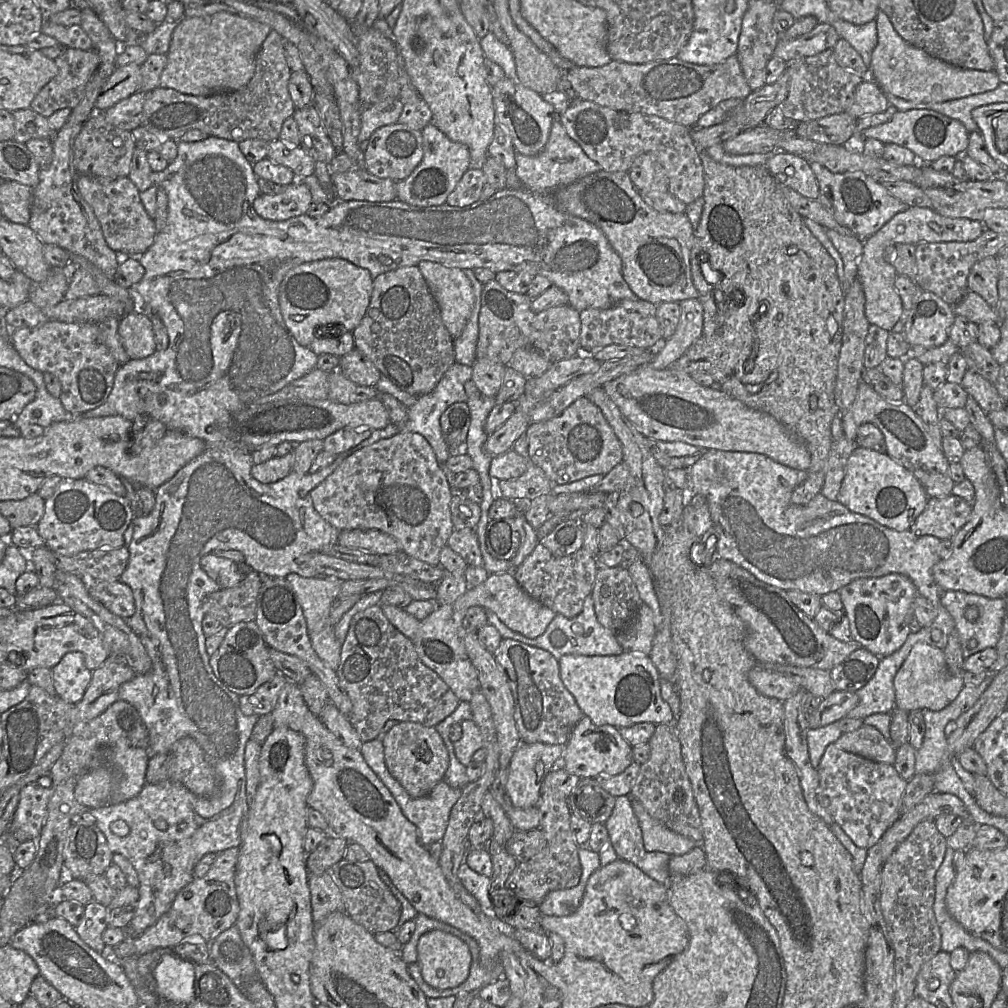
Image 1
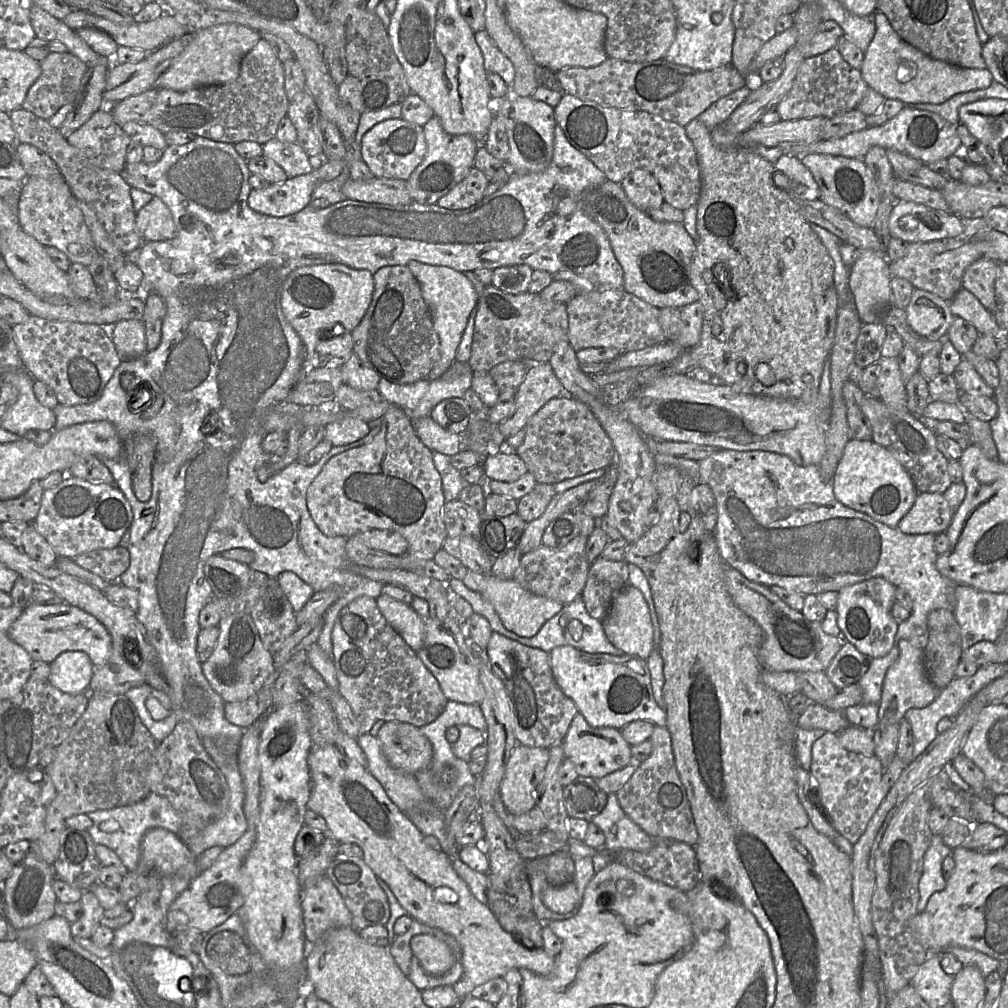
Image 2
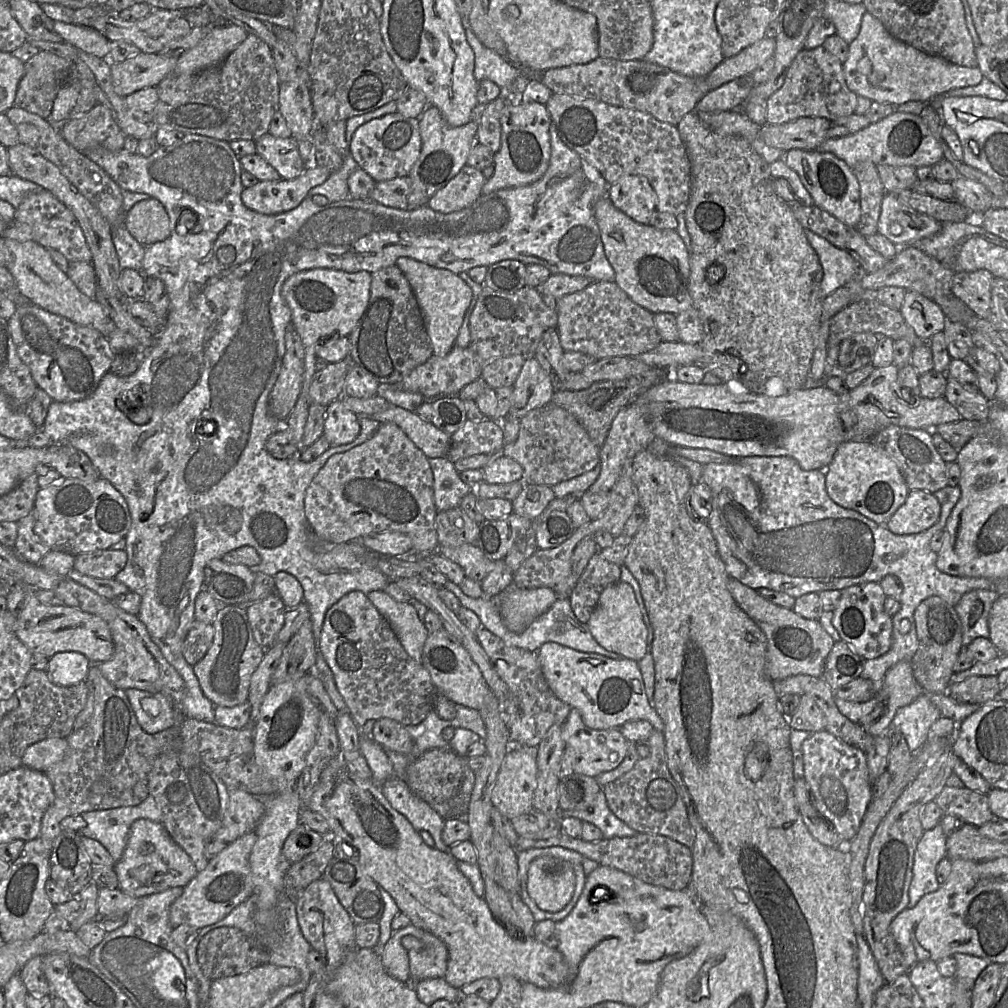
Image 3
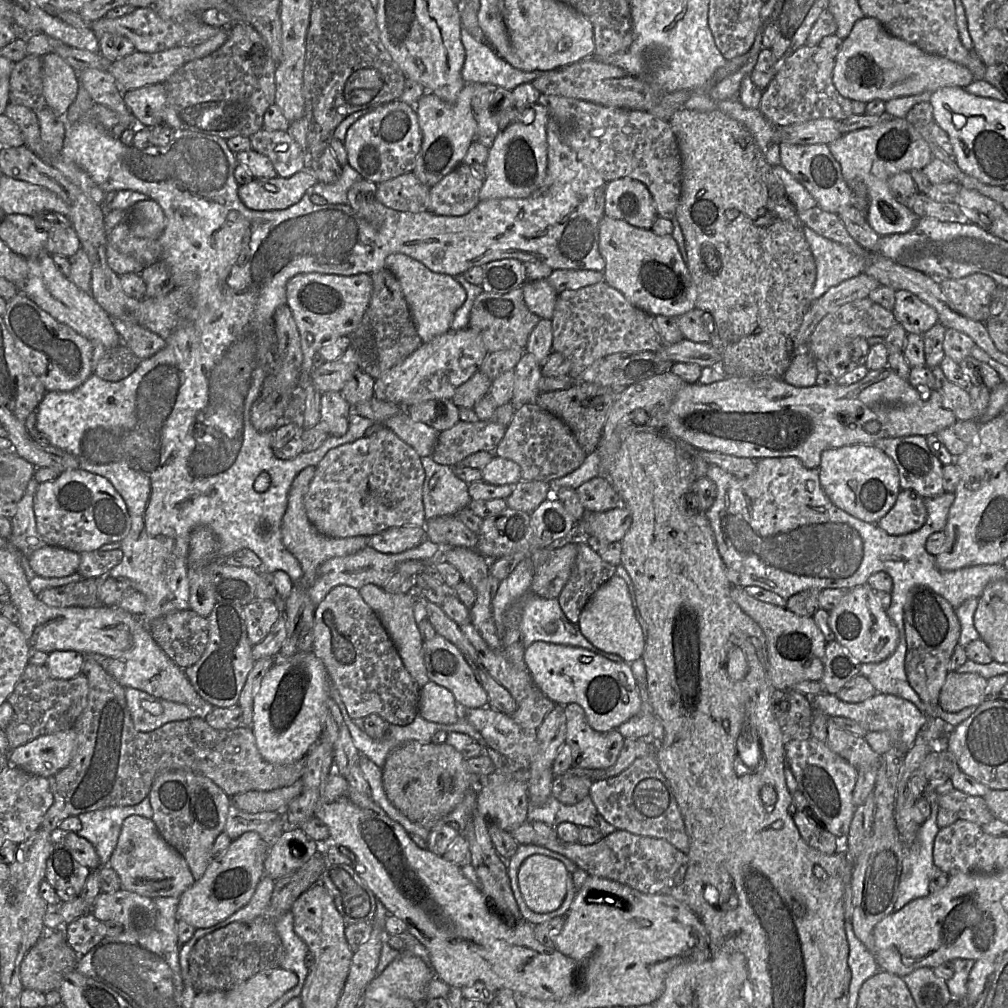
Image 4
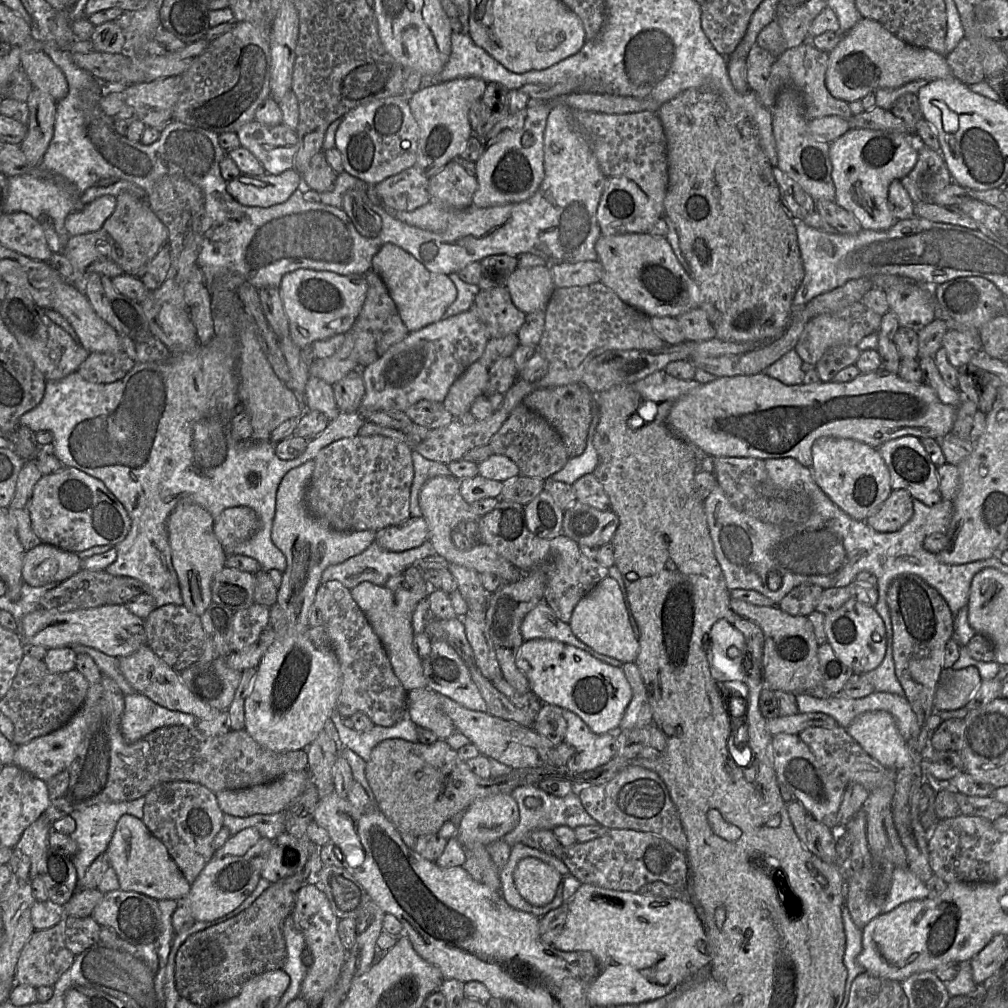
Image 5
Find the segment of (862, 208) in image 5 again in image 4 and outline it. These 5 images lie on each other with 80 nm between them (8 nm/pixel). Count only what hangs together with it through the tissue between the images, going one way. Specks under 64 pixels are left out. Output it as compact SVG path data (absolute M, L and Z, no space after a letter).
M891 117L873 127L843 134L828 146L855 195L856 186L862 185L866 188L869 199L866 219L871 228L880 236L909 232L920 217L895 199L887 181L896 173L923 169L934 158L923 135L905 117Z

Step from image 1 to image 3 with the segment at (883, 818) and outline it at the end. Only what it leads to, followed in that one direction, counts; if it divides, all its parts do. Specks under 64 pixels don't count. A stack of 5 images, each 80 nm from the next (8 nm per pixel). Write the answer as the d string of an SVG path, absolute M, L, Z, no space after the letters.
M825 730L812 733L803 742L801 749L804 769L802 778L807 784L812 805L844 842L850 842L858 833L872 800L866 753Z

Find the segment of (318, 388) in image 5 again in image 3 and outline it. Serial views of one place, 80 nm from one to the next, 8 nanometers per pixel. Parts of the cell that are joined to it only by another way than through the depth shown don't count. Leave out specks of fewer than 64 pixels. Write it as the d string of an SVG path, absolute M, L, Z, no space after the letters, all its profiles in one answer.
M341 399L334 400L326 406L323 435L331 445L348 444L360 433L359 418Z

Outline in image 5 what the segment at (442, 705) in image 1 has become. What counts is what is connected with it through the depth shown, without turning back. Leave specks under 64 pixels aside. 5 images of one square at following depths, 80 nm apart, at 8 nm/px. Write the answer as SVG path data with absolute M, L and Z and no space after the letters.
M339 581L321 583L310 609L309 627L314 628L313 642L317 647L330 647L341 671L341 690L337 711L349 718L356 712L365 713L375 726L393 726L408 718L408 692L395 675L389 657L365 614L351 596L351 590Z

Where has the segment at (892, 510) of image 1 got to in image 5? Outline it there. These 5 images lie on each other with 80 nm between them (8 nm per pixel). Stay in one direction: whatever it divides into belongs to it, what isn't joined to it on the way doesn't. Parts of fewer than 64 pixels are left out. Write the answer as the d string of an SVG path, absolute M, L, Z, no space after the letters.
M821 437L812 445L813 478L821 490L842 511L865 521L876 513L892 492L890 473L877 448L853 439Z

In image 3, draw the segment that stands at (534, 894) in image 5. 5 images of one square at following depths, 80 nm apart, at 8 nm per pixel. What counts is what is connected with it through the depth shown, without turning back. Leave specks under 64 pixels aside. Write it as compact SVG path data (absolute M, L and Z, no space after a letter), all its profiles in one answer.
M542 856L528 869L527 891L545 912L558 912L571 900L575 889L573 865L562 859Z

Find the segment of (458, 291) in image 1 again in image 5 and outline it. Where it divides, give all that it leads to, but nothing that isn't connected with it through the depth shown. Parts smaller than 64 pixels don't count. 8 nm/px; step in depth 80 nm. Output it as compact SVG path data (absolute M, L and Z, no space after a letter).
M386 243L380 248L372 259L371 270L385 283L409 332L444 318L447 308L457 297L456 286L448 275L429 271L412 254L395 244Z

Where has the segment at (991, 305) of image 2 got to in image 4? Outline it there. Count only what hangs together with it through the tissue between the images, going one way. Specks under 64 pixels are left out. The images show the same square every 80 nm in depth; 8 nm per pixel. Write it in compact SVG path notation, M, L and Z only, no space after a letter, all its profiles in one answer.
M971 274L940 282L940 287L957 313L974 321L986 322L997 283L988 275Z

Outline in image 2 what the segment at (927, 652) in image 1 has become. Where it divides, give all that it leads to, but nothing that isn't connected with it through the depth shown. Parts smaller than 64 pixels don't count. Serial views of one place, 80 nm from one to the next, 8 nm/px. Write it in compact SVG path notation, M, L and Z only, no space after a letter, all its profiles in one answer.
M908 640L899 643L900 654L886 672L881 700L878 704L878 725L898 724L909 709L931 704L939 690L930 682L924 665L924 649L914 647Z

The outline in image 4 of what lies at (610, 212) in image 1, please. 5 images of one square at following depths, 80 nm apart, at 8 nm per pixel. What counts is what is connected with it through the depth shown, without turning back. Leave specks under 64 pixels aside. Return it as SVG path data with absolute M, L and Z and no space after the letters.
M604 215L599 226L599 252L605 260L604 281L620 291L637 308L652 316L678 317L695 307L695 288L687 262L671 234L659 236L651 229L638 228L624 220Z

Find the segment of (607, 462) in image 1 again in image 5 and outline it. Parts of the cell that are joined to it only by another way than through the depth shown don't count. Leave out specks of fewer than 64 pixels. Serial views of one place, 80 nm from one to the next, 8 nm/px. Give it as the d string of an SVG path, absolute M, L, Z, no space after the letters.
M524 404L518 405L505 420L501 428L493 435L489 443L494 454L510 458L519 468L520 475L546 480L560 471L570 459L559 433L549 422Z

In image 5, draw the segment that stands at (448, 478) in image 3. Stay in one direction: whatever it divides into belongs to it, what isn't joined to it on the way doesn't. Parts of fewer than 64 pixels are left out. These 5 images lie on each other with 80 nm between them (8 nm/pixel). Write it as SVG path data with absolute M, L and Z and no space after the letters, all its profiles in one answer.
M414 449L412 450L412 462L414 479L410 490L410 515L420 517L422 512L419 507L419 492L424 483L435 476L449 476L451 472L446 464L428 460Z

